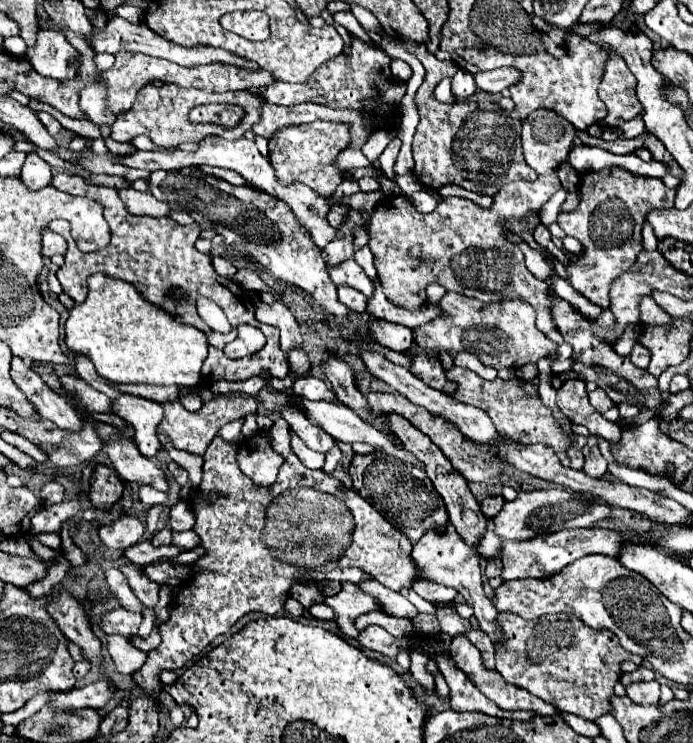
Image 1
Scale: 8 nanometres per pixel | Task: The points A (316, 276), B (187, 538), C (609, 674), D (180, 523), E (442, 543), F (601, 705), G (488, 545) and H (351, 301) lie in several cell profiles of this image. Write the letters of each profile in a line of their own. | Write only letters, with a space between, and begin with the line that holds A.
A
B
C F
D
E
G
H

